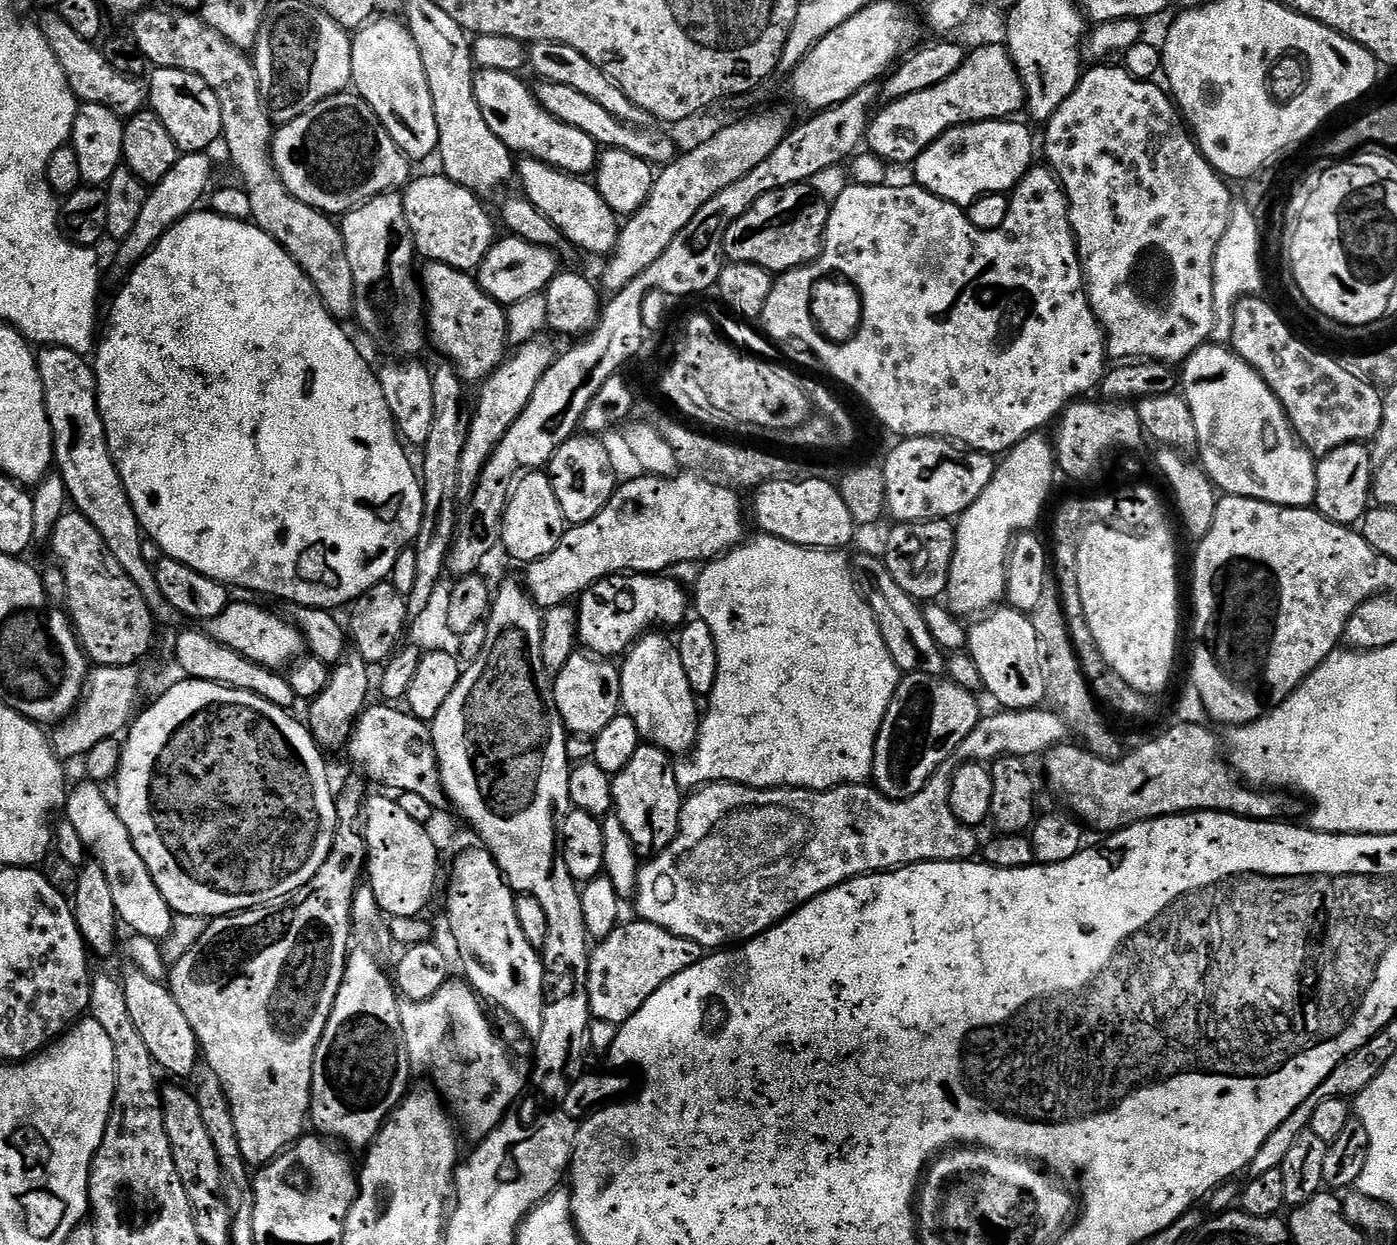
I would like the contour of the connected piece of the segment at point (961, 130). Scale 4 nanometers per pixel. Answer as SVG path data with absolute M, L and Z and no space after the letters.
M1015 119L982 120L978 124L960 124L949 132L943 132L914 162L915 183L938 198L951 204L967 206L978 196L989 192L1011 193L1033 167L1032 136L1024 124L1015 124Z

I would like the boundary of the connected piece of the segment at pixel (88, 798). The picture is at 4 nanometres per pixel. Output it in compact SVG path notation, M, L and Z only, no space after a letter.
M83 782L71 789L66 801L66 819L78 830L78 835L88 850L96 848L94 860L101 864L106 872L111 893L114 896L114 906L119 916L119 923L138 936L145 936L157 942L163 942L170 935L174 913L172 908L162 898L162 890L154 882L146 862L142 862L142 854L134 850L134 842L130 838L130 830L116 813L116 805L103 792L96 782Z

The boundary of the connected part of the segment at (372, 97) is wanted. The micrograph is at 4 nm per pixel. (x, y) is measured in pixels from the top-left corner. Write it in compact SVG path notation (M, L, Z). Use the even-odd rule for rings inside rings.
M377 18L364 25L352 36L352 82L351 87L378 114L382 126L394 138L409 161L424 160L437 155L440 139L438 122L434 118L434 98L430 98L430 82L426 82L426 66L422 66L422 54L410 34L407 23L400 18Z

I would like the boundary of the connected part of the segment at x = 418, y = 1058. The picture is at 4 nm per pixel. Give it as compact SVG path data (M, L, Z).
M449 978L430 998L405 1003L400 1017L409 1060L428 1072L462 1132L464 1127L472 1142L479 1142L513 1111L512 1103L524 1092L524 1072L496 1037L476 991L467 979L459 979Z

